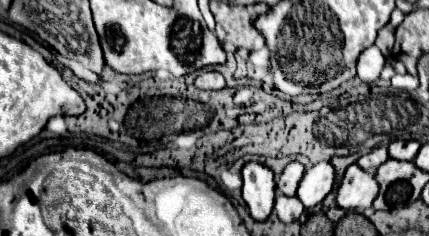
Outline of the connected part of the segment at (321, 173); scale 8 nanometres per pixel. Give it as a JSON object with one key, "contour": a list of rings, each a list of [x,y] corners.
{"contour":[[[318,162],[310,170],[306,170],[298,188],[298,196],[302,204],[306,208],[320,204],[332,192],[334,180],[336,180],[336,172],[330,162]]]}

